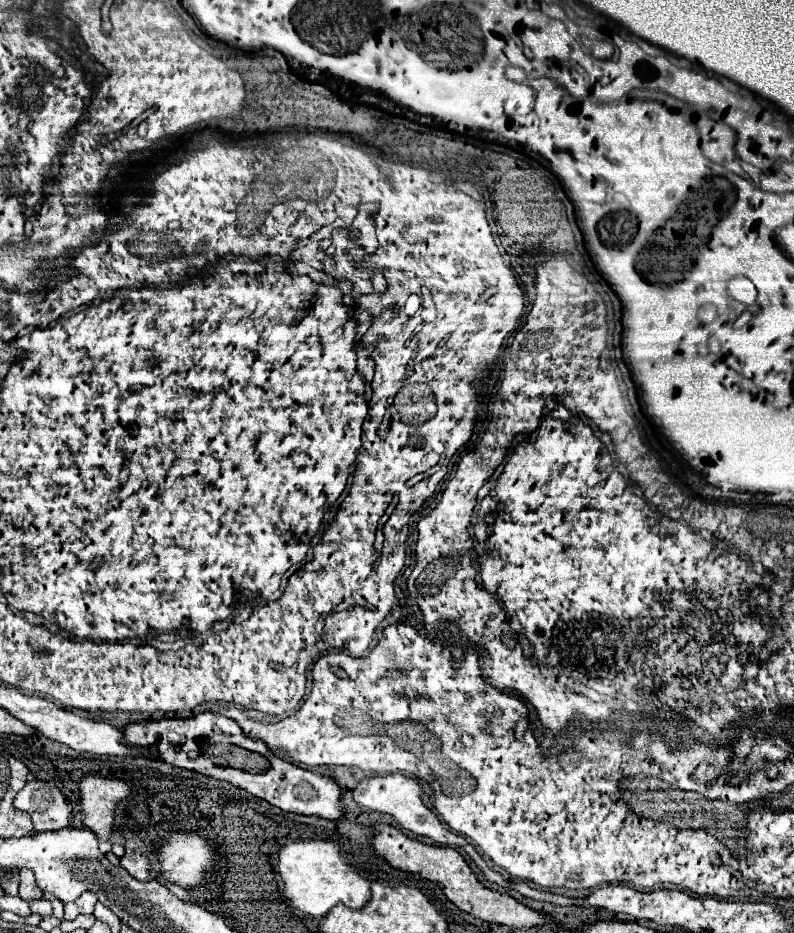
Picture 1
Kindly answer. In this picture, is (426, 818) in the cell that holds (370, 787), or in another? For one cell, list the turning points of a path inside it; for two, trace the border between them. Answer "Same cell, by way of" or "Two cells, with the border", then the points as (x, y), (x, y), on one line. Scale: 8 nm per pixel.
Same cell, by way of (381, 797), (426, 814)

